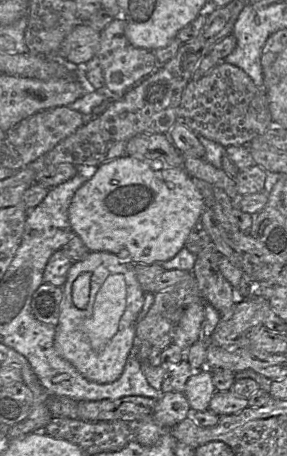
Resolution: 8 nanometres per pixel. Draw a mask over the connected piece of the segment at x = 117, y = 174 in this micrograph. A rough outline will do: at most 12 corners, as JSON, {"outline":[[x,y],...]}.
{"outline":[[125,154],[68,209],[90,251],[164,263],[200,222],[182,167]]}

